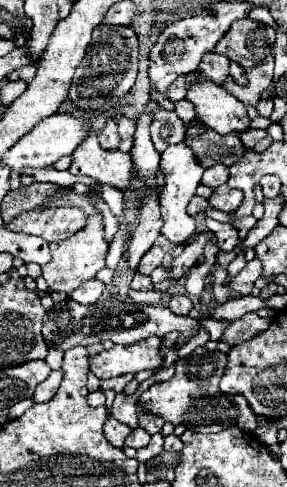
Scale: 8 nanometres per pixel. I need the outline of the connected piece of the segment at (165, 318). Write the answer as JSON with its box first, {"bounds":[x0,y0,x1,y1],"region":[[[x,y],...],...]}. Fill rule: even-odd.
{"bounds":[43,299,229,351],"region":[[[71,299],[61,301],[59,305],[53,305],[53,309],[49,309],[43,317],[43,339],[47,343],[47,349],[57,347],[61,351],[67,351],[71,347],[77,345],[95,345],[101,341],[111,341],[117,345],[135,345],[143,339],[149,337],[165,337],[169,331],[191,331],[191,329],[199,329],[205,327],[211,335],[213,341],[219,341],[225,327],[229,323],[227,321],[213,321],[213,319],[191,319],[191,317],[181,317],[175,315],[167,309],[167,305],[139,305],[139,303],[125,303],[125,301],[117,301],[117,299],[103,299],[97,301],[93,305],[79,305]]]}

